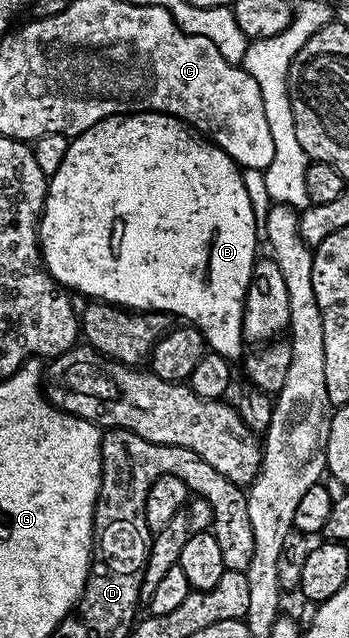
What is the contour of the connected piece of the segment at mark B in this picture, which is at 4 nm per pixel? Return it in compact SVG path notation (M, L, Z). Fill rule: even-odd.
M127 112L120 116L109 116L73 137L67 144L70 145L67 146L58 169L49 177L46 204L38 221L38 247L42 249L42 262L50 272L50 277L71 293L79 292L82 296L90 296L86 298L94 302L117 304L120 308L139 312L164 312L174 318L183 316L186 319L183 321L202 331L209 351L220 354L231 362L241 361L244 356L242 302L250 285L258 240L260 244L260 228L259 225L258 228L254 225L254 204L242 181L243 169L234 163L234 159L224 149L166 112Z

